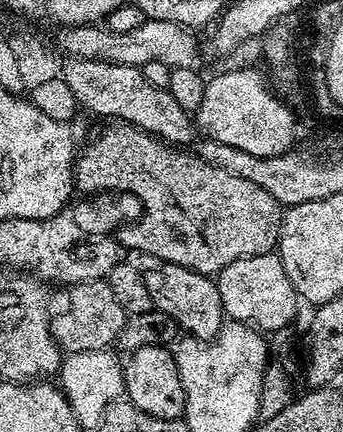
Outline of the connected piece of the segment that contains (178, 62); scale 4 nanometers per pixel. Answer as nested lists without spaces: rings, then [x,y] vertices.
[[[146,19],[142,27],[125,33],[112,33],[99,24],[73,25],[65,28],[64,49],[72,57],[80,57],[84,61],[109,61],[119,65],[135,65],[143,67],[151,61],[161,61],[172,69],[195,66],[196,41],[189,30],[182,25],[175,25],[172,21],[154,21]]]

